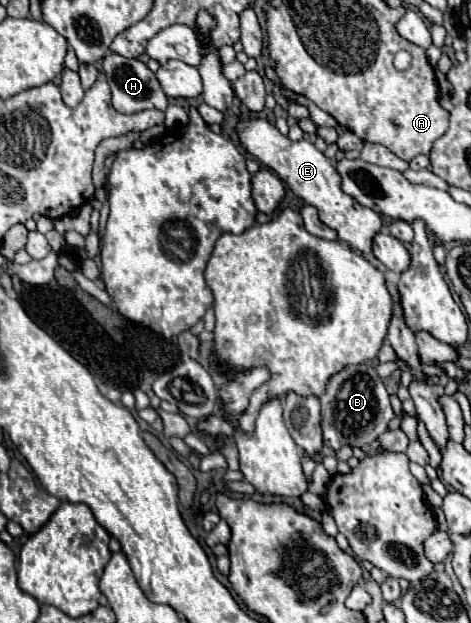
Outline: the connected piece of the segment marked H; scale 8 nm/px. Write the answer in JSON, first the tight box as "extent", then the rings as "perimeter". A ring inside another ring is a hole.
{"extent":[103,52,167,114],"perimeter":[[[109,52],[103,58],[103,72],[105,72],[107,82],[111,86],[113,106],[117,110],[121,110],[123,114],[139,112],[139,110],[147,110],[147,108],[157,108],[157,110],[165,110],[167,108],[167,96],[165,96],[157,76],[155,76],[155,72],[149,70],[145,62],[133,60],[133,58],[125,58],[125,56],[115,54],[115,52]]]}

